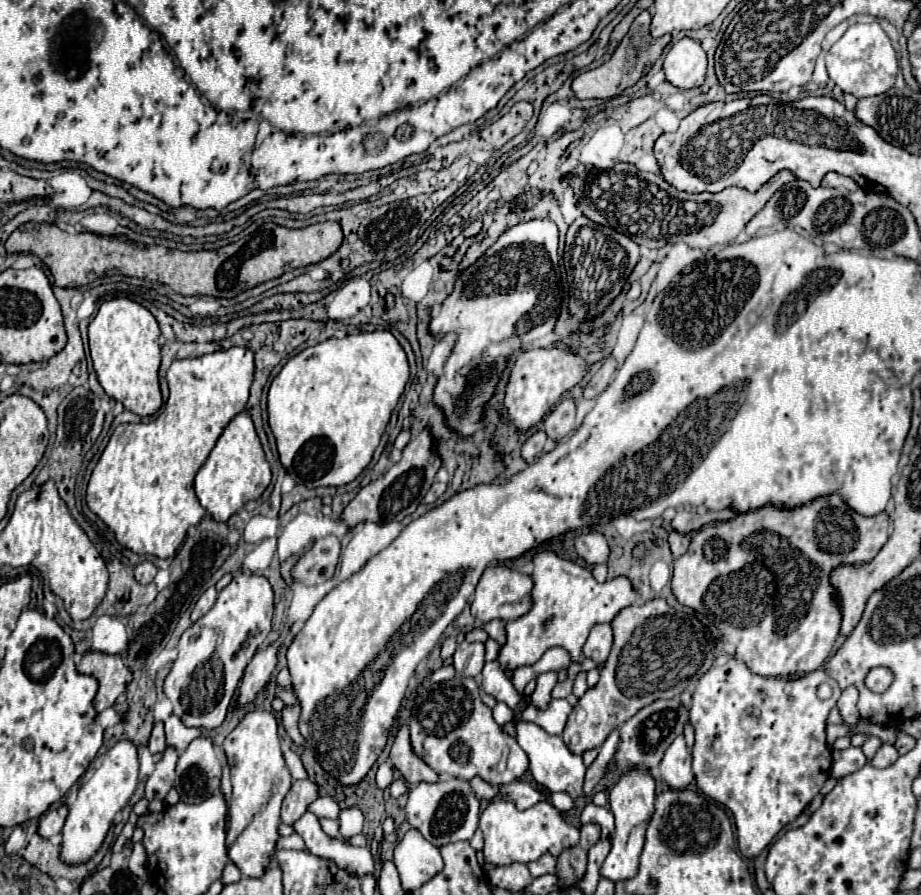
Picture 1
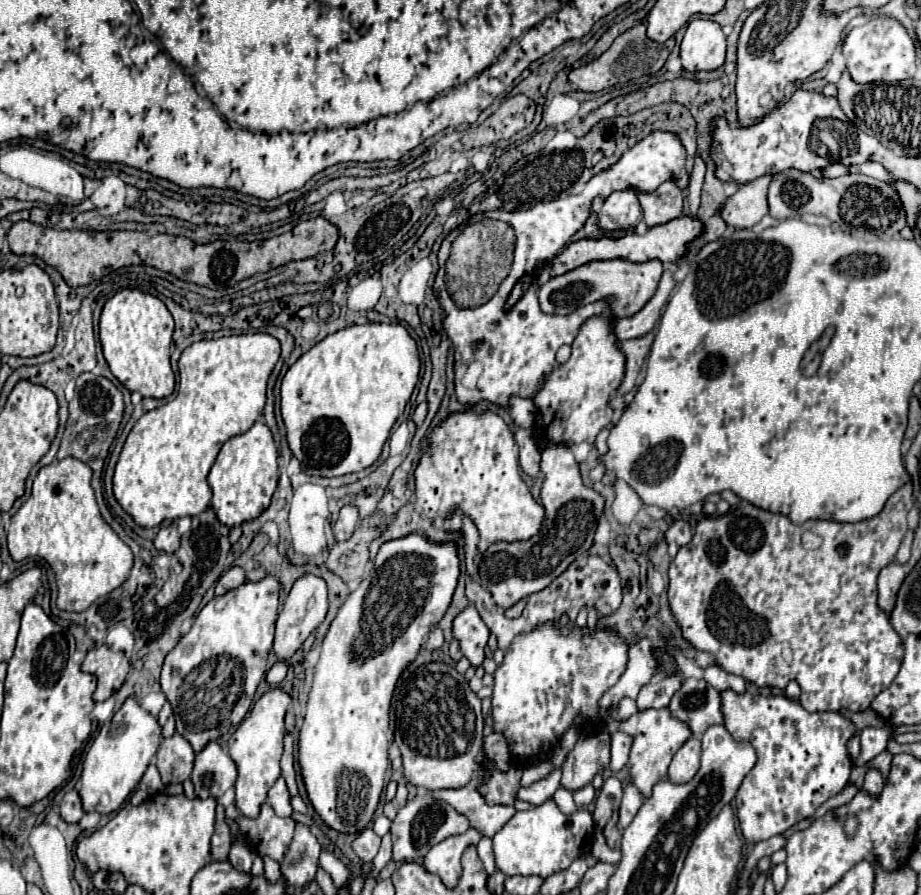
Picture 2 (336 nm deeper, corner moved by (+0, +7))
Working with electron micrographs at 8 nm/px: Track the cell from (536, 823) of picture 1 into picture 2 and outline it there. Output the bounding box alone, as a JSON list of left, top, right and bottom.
[494,800,593,878]

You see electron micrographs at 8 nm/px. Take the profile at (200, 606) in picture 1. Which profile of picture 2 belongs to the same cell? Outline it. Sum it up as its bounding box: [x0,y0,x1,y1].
[214,566,248,596]

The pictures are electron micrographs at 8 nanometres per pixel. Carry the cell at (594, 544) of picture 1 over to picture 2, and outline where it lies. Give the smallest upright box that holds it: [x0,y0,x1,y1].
[414,408,544,552]

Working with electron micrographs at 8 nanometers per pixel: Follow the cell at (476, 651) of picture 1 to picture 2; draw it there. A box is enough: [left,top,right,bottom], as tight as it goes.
[452,604,490,668]

